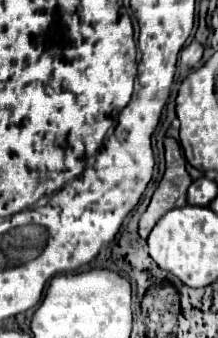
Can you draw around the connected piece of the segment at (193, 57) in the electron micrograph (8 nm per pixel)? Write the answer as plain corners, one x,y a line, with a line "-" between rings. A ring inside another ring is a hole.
192,41
190,45
186,45
180,51
180,65
186,69
192,69
198,65
198,61
202,59
202,45
198,41

